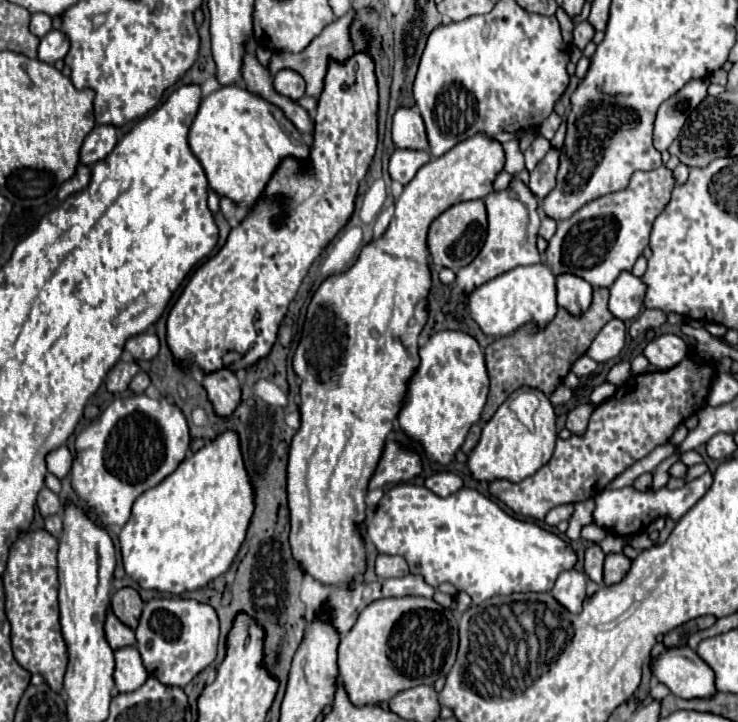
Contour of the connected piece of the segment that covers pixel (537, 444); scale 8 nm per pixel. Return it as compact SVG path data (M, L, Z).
M537 390L537 400L539 400L539 410L533 416L533 422L535 422L533 432L525 424L521 424L519 418L507 408L509 398L497 408L497 412L491 416L491 420L487 420L483 424L481 438L479 438L477 446L471 450L469 460L467 460L467 466L475 480L491 482L495 478L507 478L511 482L521 482L521 480L529 478L531 474L535 474L543 464L549 462L557 440L557 415L553 410L551 400L539 390Z

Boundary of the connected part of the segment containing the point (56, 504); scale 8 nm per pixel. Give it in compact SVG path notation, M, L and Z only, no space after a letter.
M43 488L43 490L39 492L37 506L39 506L39 512L41 512L43 518L55 516L57 512L61 512L61 502L59 502L57 494L53 494L49 488Z

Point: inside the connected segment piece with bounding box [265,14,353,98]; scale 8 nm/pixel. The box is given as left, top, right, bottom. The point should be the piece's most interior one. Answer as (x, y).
(334, 41)

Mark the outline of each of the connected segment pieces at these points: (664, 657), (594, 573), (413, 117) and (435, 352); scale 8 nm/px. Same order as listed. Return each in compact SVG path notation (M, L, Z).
M687 646L669 648L651 658L653 676L663 682L675 696L681 698L709 698L715 692L713 670Z
M597 544L585 550L585 574L595 584L603 584L603 560L605 560L605 554Z
M399 108L393 116L393 142L397 148L429 150L421 114L415 108Z
M439 330L425 342L419 356L421 364L409 382L405 406L399 412L399 424L409 438L419 442L431 460L449 464L461 448L469 428L481 420L489 394L485 354L471 334L461 330Z

